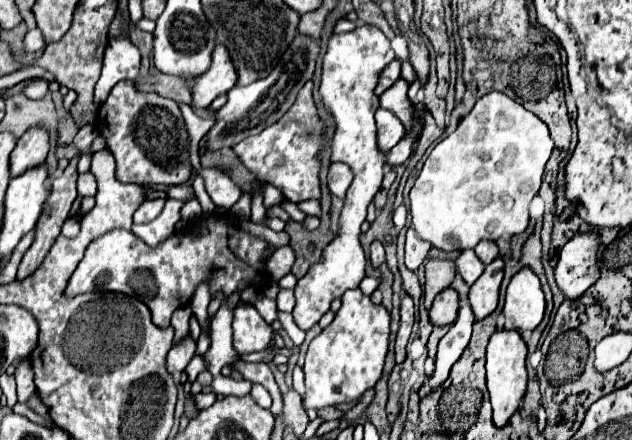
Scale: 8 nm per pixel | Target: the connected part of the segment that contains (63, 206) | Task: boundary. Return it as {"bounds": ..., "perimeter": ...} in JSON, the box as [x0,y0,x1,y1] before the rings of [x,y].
{"bounds":[18,154,80,280],"perimeter":[[[76,154],[70,164],[66,166],[64,174],[60,178],[54,180],[52,184],[52,190],[50,190],[50,196],[46,198],[44,202],[44,208],[42,208],[42,214],[38,218],[38,224],[34,228],[34,242],[32,246],[28,248],[28,252],[24,254],[22,262],[20,262],[20,268],[18,268],[18,280],[26,278],[28,274],[32,274],[38,264],[44,260],[46,252],[50,250],[52,242],[58,238],[60,234],[60,228],[70,212],[70,206],[76,198],[76,182],[78,182],[78,160],[80,160],[80,154]]]}

